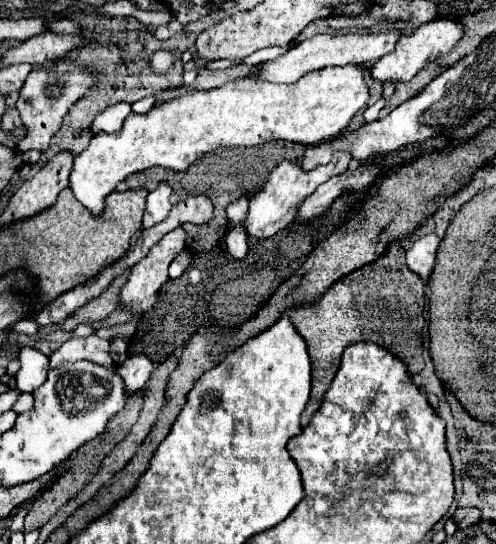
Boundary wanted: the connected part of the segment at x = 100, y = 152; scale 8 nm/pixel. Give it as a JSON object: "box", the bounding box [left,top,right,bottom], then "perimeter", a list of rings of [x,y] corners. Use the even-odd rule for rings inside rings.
{"box":[71,65,369,215],"perimeter":[[[365,65],[317,69],[305,73],[293,85],[243,77],[207,91],[191,89],[181,97],[153,105],[147,115],[131,113],[125,119],[123,129],[117,133],[93,135],[89,147],[75,157],[71,189],[93,215],[99,215],[109,191],[115,191],[115,185],[129,173],[155,165],[185,171],[195,159],[219,145],[253,147],[271,139],[295,143],[329,141],[345,129],[349,119],[363,109],[367,101],[369,89],[365,85]]]}

